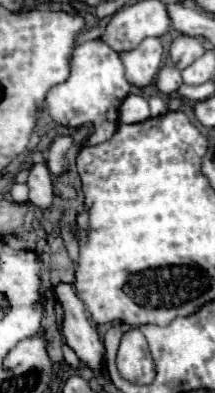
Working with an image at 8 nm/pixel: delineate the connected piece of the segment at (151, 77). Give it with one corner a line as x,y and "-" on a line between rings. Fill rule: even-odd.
145,38
131,54
119,54
125,64
125,78
131,86
143,90
157,78
163,58
163,46
159,38

